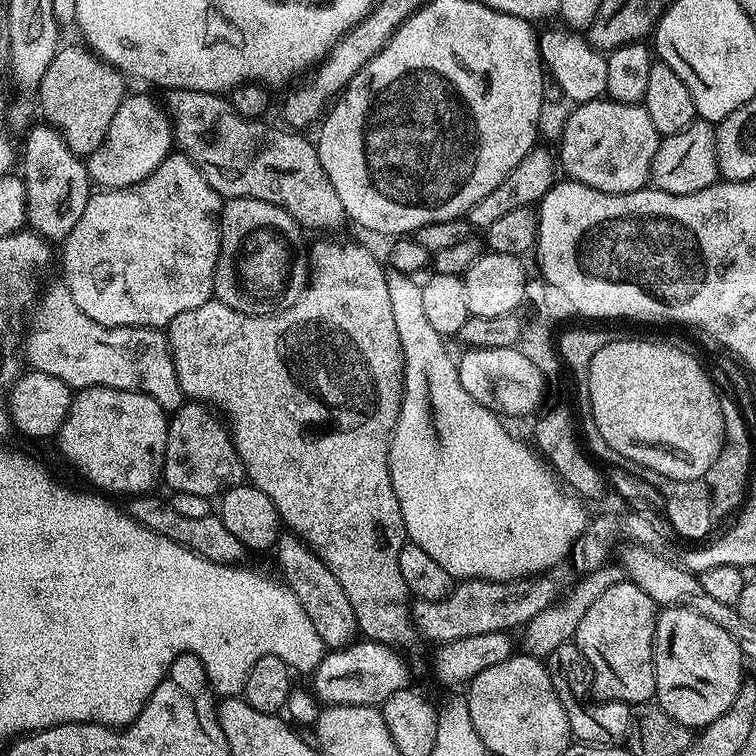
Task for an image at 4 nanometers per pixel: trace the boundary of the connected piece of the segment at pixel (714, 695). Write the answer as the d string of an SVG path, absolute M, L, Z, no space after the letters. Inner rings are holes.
M665 607L657 615L652 653L656 667L655 703L674 722L693 730L705 728L714 718L726 714L746 676L746 657L738 650L738 642L710 618L702 618L702 614L689 608Z

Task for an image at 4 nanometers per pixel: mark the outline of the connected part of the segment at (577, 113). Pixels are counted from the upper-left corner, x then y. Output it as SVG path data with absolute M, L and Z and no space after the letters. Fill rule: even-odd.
M601 98L577 104L571 110L573 112L569 114L564 124L564 133L560 136L558 151L558 164L567 179L577 180L579 184L603 192L636 192L649 183L654 154L662 137L658 130L654 130L654 122L650 122L650 114L643 103L623 104L617 100Z

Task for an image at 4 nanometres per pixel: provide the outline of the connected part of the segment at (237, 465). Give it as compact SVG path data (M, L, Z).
M185 402L177 412L171 413L162 480L163 483L169 484L172 492L202 494L209 498L216 498L245 479L244 464L236 457L236 448L232 445L231 435L220 436L221 421L219 419L216 421L211 414L213 415L205 405L199 402Z

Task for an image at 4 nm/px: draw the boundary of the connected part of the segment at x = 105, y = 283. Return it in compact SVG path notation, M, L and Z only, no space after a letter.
M173 151L145 180L131 184L125 188L109 188L93 191L86 202L86 210L82 210L82 218L74 225L74 230L62 242L64 248L64 276L62 283L70 290L70 298L74 298L78 310L86 314L86 318L94 318L102 326L111 328L158 328L167 329L168 324L178 318L186 310L194 310L194 306L202 306L207 300L213 299L214 274L216 263L220 257L220 210L222 197L216 193L214 186L206 182L202 170L183 152Z

